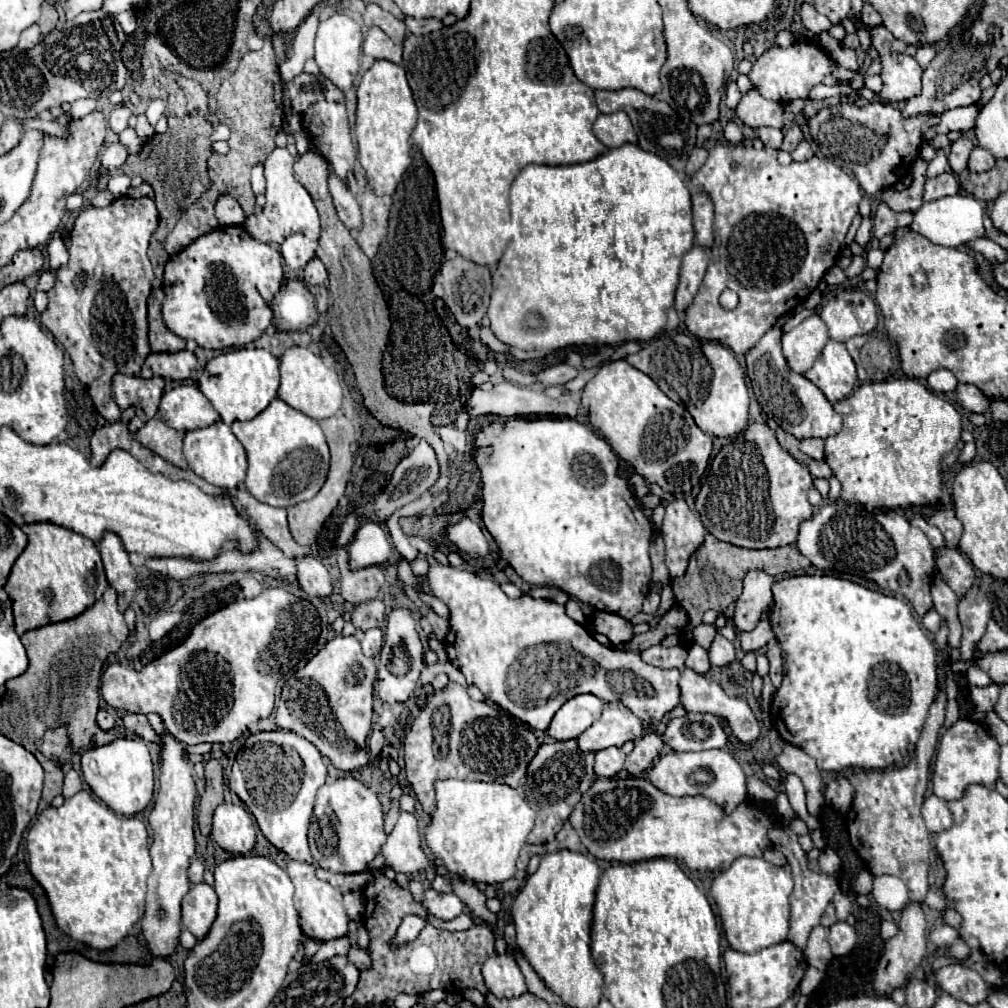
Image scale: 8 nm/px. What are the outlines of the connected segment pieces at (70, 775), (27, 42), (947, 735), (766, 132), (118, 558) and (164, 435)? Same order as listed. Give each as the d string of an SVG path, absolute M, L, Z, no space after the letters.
M69 770L67 774L65 774L65 784L63 784L63 796L65 798L71 798L73 794L77 794L83 786L81 786L83 782L81 782L81 776L75 772L75 770Z
M33 24L33 26L29 26L27 30L23 30L21 32L21 38L19 38L19 48L21 50L29 50L29 48L33 48L37 42L41 40L41 32L39 32L39 26L37 24Z
M961 718L957 724L949 726L939 742L935 768L933 768L933 794L941 800L959 800L971 784L981 784L985 788L995 788L997 768L999 768L999 744L983 728L983 724Z
M759 128L759 130L755 130L755 134L759 136L759 140L767 148L779 150L781 144L783 144L783 130L777 130L777 128Z
M107 532L101 538L99 552L101 552L101 558L103 558L107 580L119 594L117 604L119 604L119 612L123 614L135 598L135 590L137 590L135 568L131 566L129 554L125 552L119 536L113 534L113 532Z
M151 418L143 428L139 428L139 432L135 434L135 438L147 446L151 452L159 454L163 460L167 460L169 464L177 466L177 468L187 468L187 462L183 458L183 438L177 430L173 430L171 426L167 426L161 418Z

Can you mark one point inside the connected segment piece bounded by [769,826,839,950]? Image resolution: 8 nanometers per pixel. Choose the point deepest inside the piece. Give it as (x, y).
(812, 892)

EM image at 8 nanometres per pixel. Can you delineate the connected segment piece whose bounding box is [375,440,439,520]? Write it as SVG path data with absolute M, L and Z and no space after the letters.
M421 440L395 468L389 484L375 500L375 514L387 520L401 506L417 500L439 478L437 454L429 442Z

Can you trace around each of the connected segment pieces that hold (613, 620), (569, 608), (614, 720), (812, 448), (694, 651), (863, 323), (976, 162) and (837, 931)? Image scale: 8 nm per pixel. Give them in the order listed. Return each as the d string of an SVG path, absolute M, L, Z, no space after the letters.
M595 610L593 616L591 616L591 622L587 624L587 630L589 632L599 632L599 634L605 634L613 646L625 642L625 640L631 640L633 638L633 632L631 632L631 622L617 616L617 614L611 614L611 612L601 612L601 610Z
M570 599L566 605L566 613L569 617L571 617L572 619L574 619L576 622L578 622L581 625L585 625L586 624L586 617L584 616L581 607L580 607L580 603L575 600L575 599Z
M609 702L603 714L593 722L579 738L579 748L583 752L597 752L609 746L623 746L627 740L637 740L643 736L641 720L621 702Z
M805 438L799 442L799 450L815 460L823 460L823 446L825 442L821 438Z
M693 644L689 646L689 656L685 660L685 666L699 672L699 674L705 674L709 670L709 656L707 656L707 650L701 648L699 644Z
M843 290L821 306L819 316L827 322L833 340L849 340L857 334L869 334L877 324L877 306L863 290Z
M975 146L973 152L971 152L971 156L969 156L969 168L973 172L987 172L993 166L995 166L995 158L989 152L985 152L983 148Z
M837 922L831 926L831 934L829 934L829 944L835 956L845 956L849 954L855 947L857 942L857 934L853 926L849 926L847 922Z

